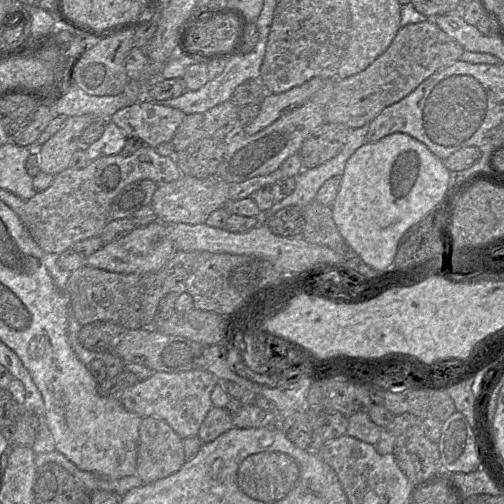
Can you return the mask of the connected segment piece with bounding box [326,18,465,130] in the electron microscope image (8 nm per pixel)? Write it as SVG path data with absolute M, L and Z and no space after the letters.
M434 18L403 26L388 49L362 72L344 79L336 79L333 95L326 105L327 123L343 124L351 130L369 124L380 112L414 91L425 79L442 68L460 60L465 49L436 25Z

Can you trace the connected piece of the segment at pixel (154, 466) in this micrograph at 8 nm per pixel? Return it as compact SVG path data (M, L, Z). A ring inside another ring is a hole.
M145 417L139 426L136 474L144 484L151 484L176 472L186 462L184 440L164 421L155 417Z

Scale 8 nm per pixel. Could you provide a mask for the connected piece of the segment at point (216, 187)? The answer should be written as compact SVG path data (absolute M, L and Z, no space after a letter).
M182 175L178 180L158 184L151 206L163 223L202 224L212 212L229 202L229 187L230 184L215 175L204 179Z

